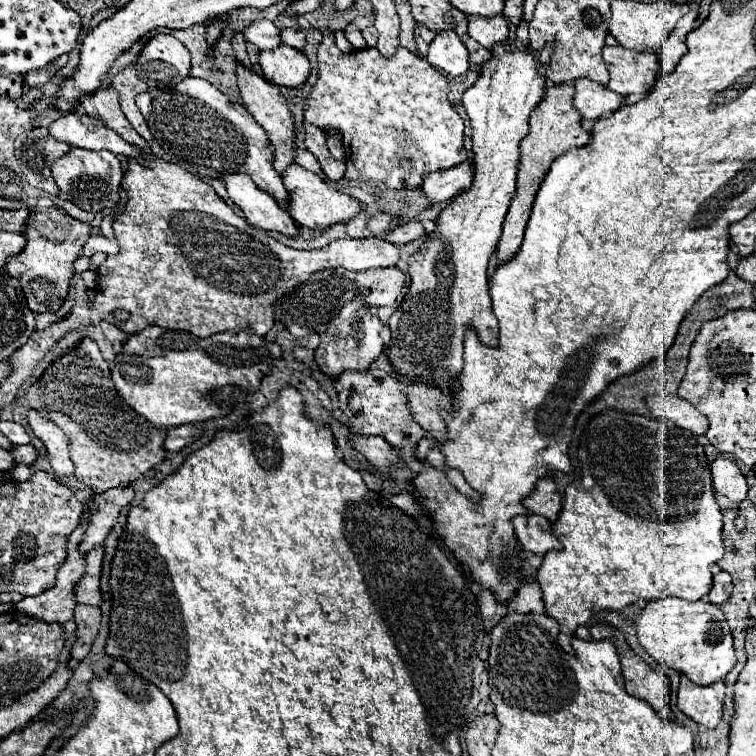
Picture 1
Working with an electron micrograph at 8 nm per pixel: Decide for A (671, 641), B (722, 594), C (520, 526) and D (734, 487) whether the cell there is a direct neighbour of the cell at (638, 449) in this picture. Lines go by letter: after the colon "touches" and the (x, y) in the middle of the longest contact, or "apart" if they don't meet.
A: touches (674, 596)
B: touches (711, 587)
C: touches (556, 538)
D: touches (710, 474)

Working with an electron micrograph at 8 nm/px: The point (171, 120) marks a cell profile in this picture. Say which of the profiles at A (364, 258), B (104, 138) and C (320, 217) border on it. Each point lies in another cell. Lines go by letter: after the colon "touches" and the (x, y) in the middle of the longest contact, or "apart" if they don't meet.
A: touches (197, 175)
B: apart
C: touches (285, 188)

